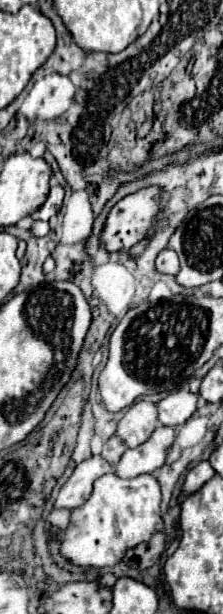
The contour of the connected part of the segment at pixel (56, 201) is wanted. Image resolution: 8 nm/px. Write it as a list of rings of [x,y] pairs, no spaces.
[[[59,184],[51,186],[51,192],[49,192],[47,200],[43,202],[43,206],[31,214],[33,220],[45,220],[47,222],[51,216],[55,216],[63,204],[63,196],[65,196],[63,186],[59,186]]]

